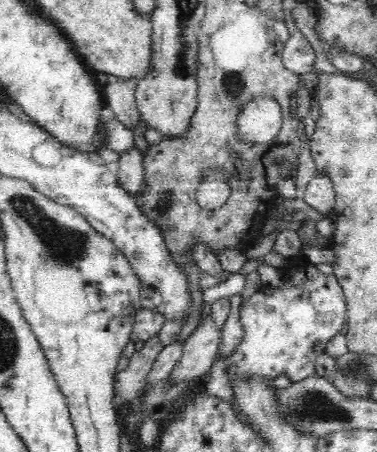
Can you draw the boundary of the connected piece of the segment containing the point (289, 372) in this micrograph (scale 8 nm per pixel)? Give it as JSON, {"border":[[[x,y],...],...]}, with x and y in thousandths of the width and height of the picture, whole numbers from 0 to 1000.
{"border":[[[793,566],[764,573],[751,588],[761,606],[751,611],[761,619],[761,637],[698,637],[676,655],[655,659],[650,673],[637,677],[634,710],[642,719],[645,743],[623,774],[605,790],[605,810],[597,825],[607,845],[618,841],[676,841],[687,834],[737,834],[759,830],[775,845],[809,841],[838,827],[838,796],[862,781],[867,757],[910,730],[910,712],[923,704],[915,684],[915,648],[891,611],[862,611],[849,595],[820,584],[798,584]]]}

